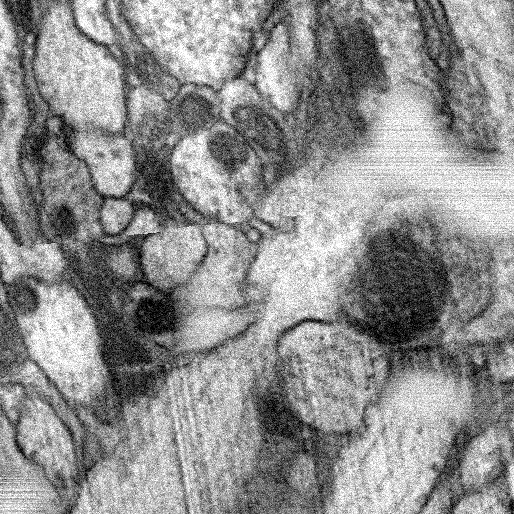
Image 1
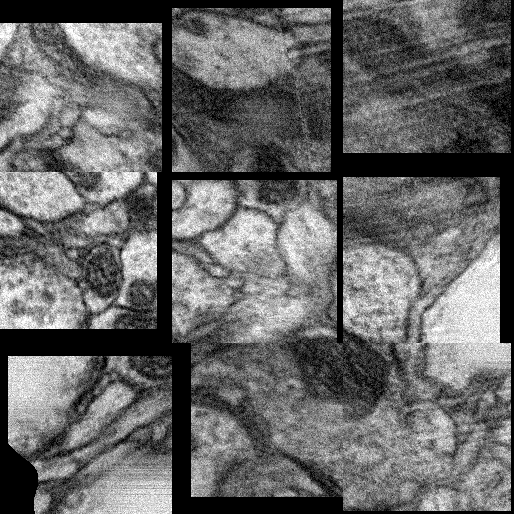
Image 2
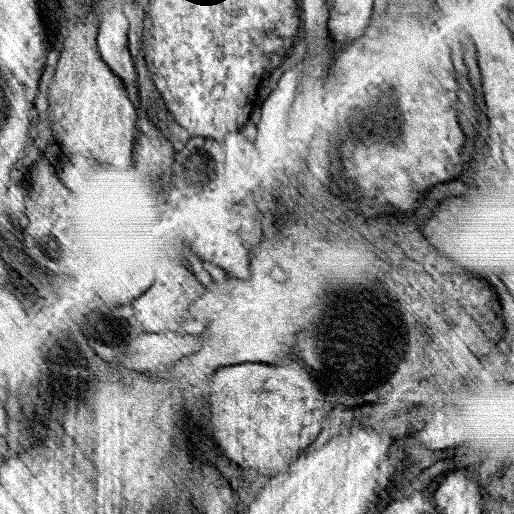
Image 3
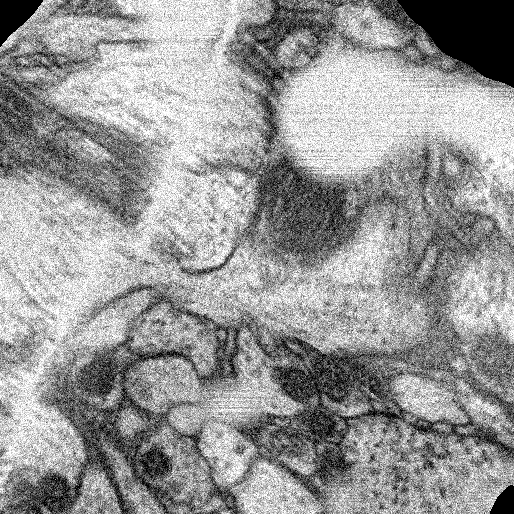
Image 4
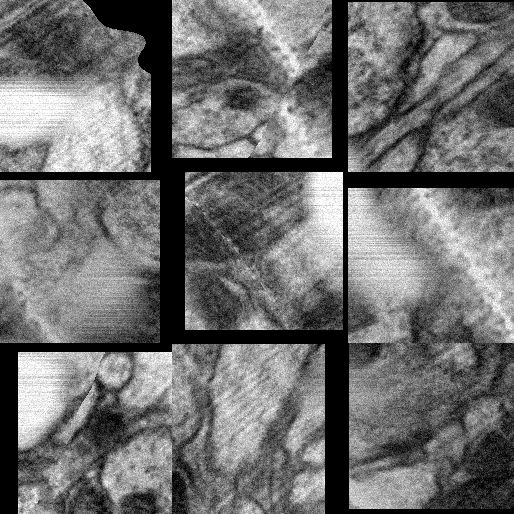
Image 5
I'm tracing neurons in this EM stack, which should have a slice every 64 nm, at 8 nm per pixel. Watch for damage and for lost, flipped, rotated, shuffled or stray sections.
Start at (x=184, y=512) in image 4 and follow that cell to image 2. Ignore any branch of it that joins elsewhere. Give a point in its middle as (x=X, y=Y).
(x=107, y=123)

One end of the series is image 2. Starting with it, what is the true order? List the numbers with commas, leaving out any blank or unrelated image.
2, 5, 3, 1, 4

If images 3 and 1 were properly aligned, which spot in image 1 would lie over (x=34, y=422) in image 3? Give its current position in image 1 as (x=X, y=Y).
(x=110, y=425)

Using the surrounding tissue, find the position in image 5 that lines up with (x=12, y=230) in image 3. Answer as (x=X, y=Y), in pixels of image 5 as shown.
(x=197, y=81)

